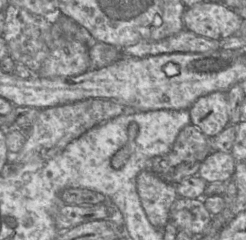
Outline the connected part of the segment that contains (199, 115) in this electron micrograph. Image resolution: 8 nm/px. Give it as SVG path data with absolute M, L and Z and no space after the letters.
M213 92L200 97L189 112L191 124L212 138L229 125L227 93Z

